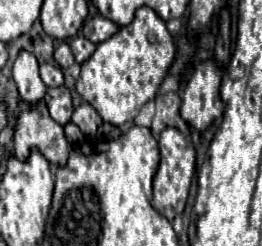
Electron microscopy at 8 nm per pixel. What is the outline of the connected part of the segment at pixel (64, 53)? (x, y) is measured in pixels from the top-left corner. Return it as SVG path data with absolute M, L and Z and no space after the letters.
M60 43L56 47L56 51L54 51L54 59L58 61L58 65L62 69L68 69L75 62L72 51L70 51L70 45L68 43Z

